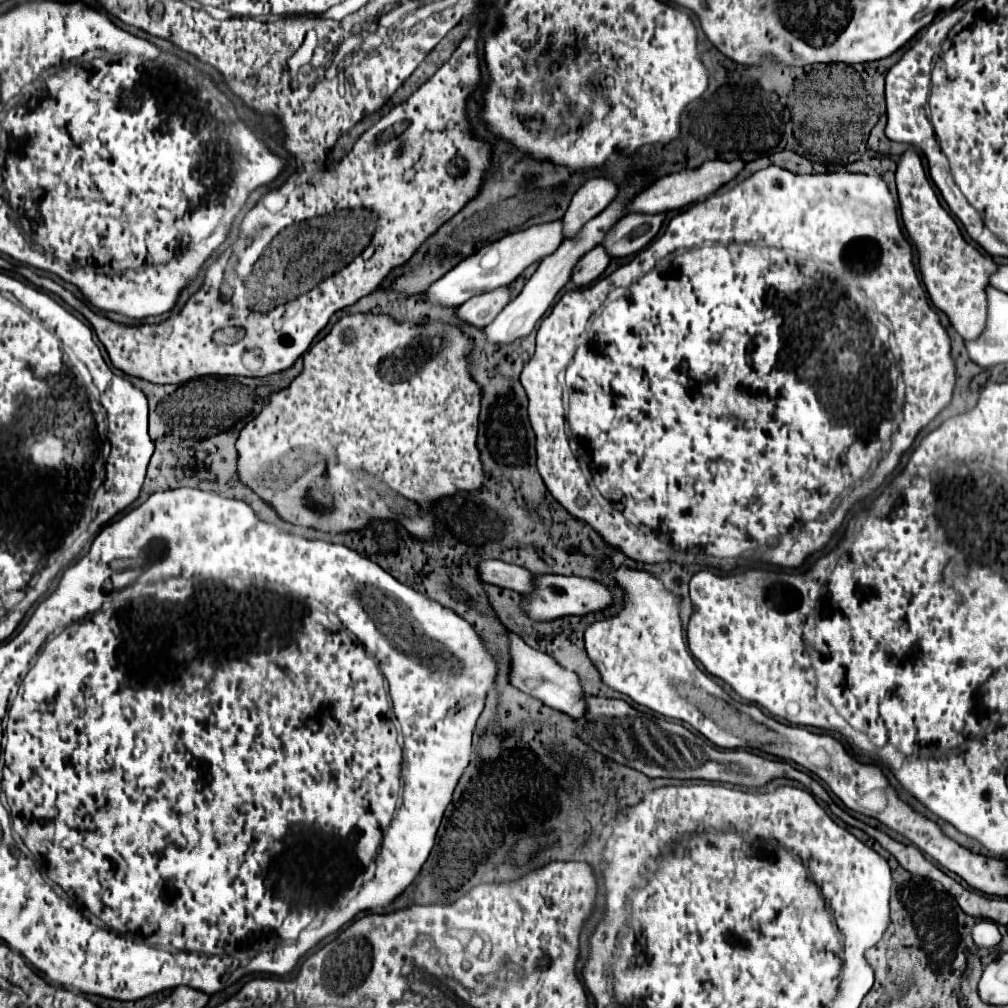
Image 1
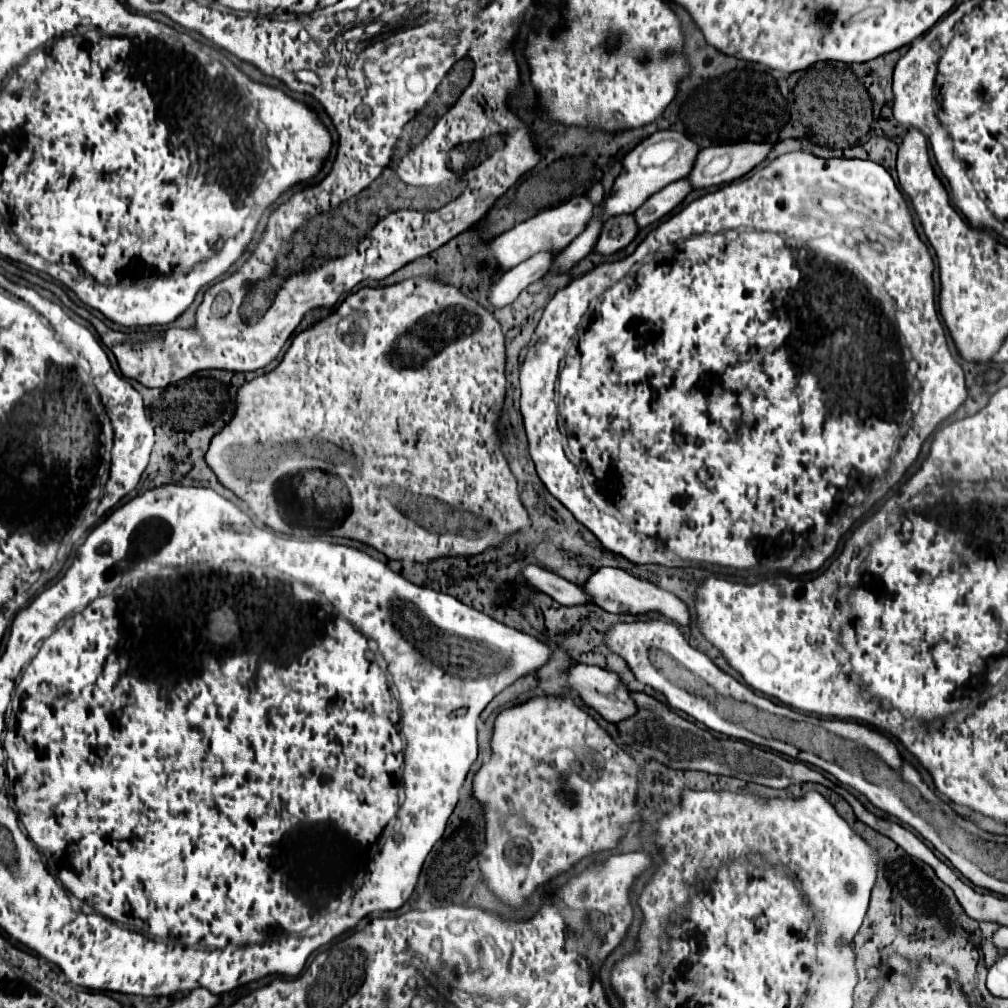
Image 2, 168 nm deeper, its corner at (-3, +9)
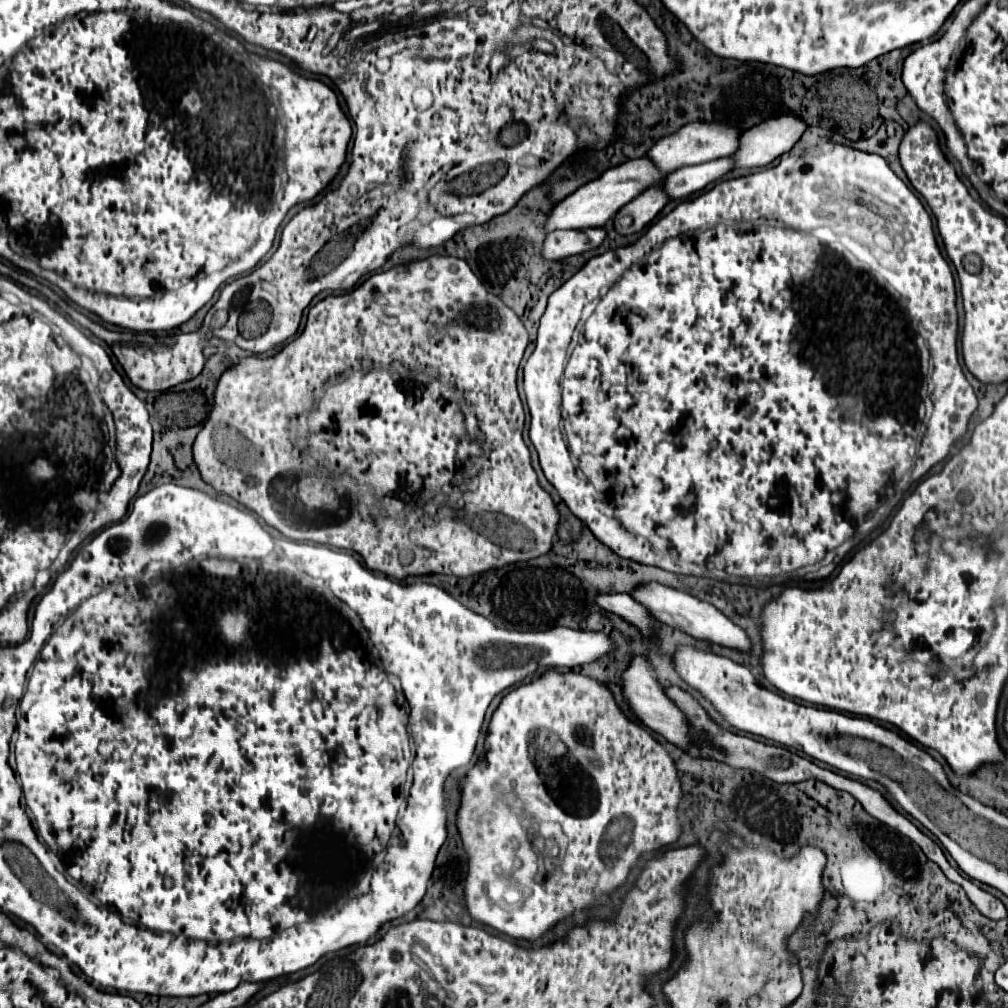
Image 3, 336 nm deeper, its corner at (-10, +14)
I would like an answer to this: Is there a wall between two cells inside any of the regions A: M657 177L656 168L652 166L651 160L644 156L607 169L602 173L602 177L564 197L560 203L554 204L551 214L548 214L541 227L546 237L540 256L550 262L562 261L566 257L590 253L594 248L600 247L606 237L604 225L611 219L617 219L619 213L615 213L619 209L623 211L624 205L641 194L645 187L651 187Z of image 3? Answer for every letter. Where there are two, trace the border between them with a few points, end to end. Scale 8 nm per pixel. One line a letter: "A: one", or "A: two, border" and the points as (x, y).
A: two, border (602, 228), (587, 228), (583, 231), (560, 229), (546, 234)

